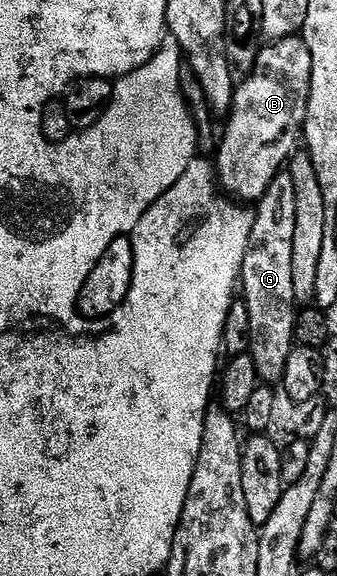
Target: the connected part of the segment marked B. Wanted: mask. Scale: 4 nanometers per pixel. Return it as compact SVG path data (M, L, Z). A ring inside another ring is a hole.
M289 36L286 39L275 40L268 45L265 45L257 56L257 62L254 63L253 70L235 87L233 96L233 105L227 113L226 119L228 122L224 130L224 136L220 142L218 148L218 156L214 158L215 173L219 184L219 187L223 190L225 195L232 197L233 199L242 201L246 204L254 204L259 200L262 200L264 194L267 192L268 186L275 180L281 170L285 167L285 164L289 161L290 157L294 154L297 149L296 140L300 138L301 132L303 131L305 120L307 116L307 104L308 98L311 94L311 72L312 72L312 56L308 51L307 44L302 38L297 36Z

